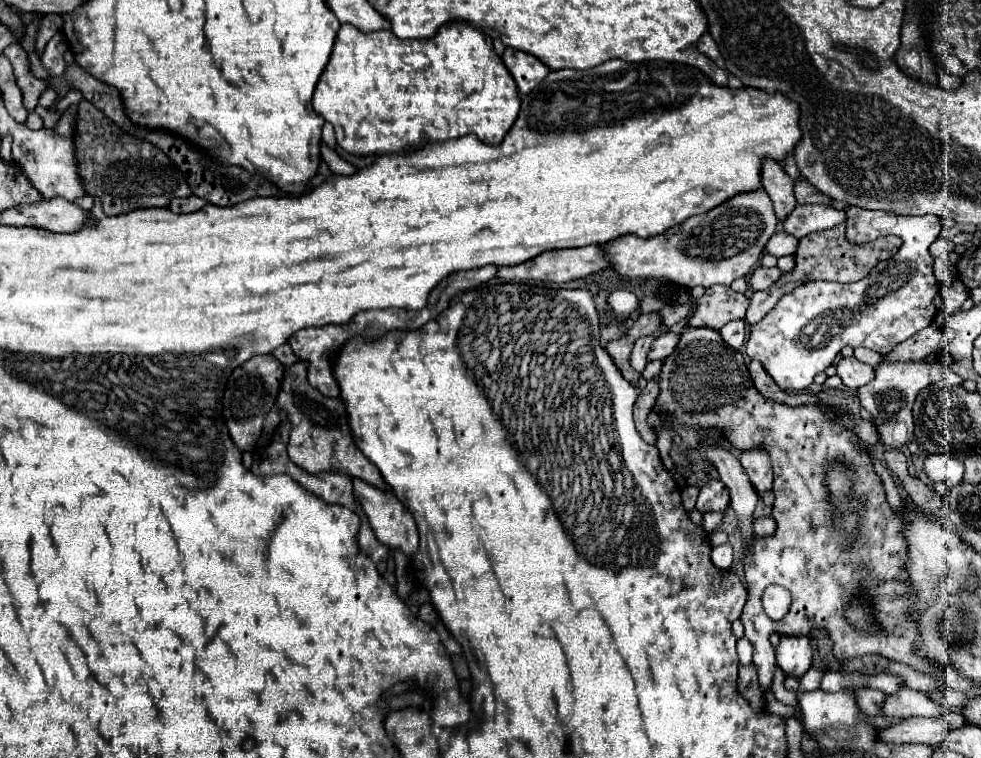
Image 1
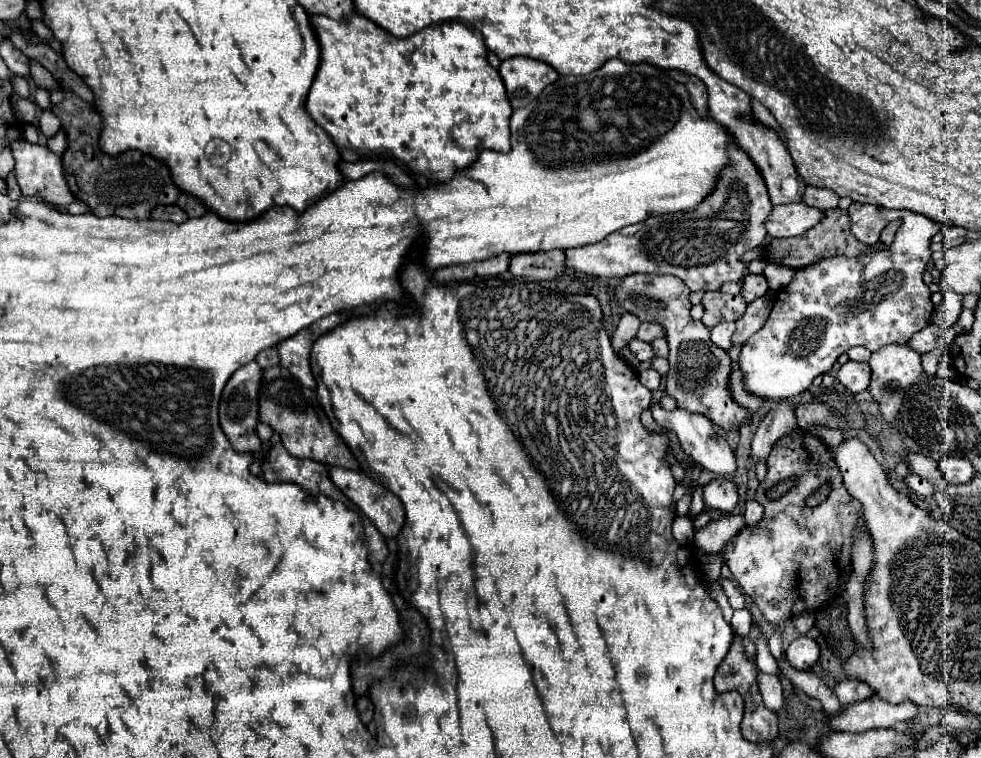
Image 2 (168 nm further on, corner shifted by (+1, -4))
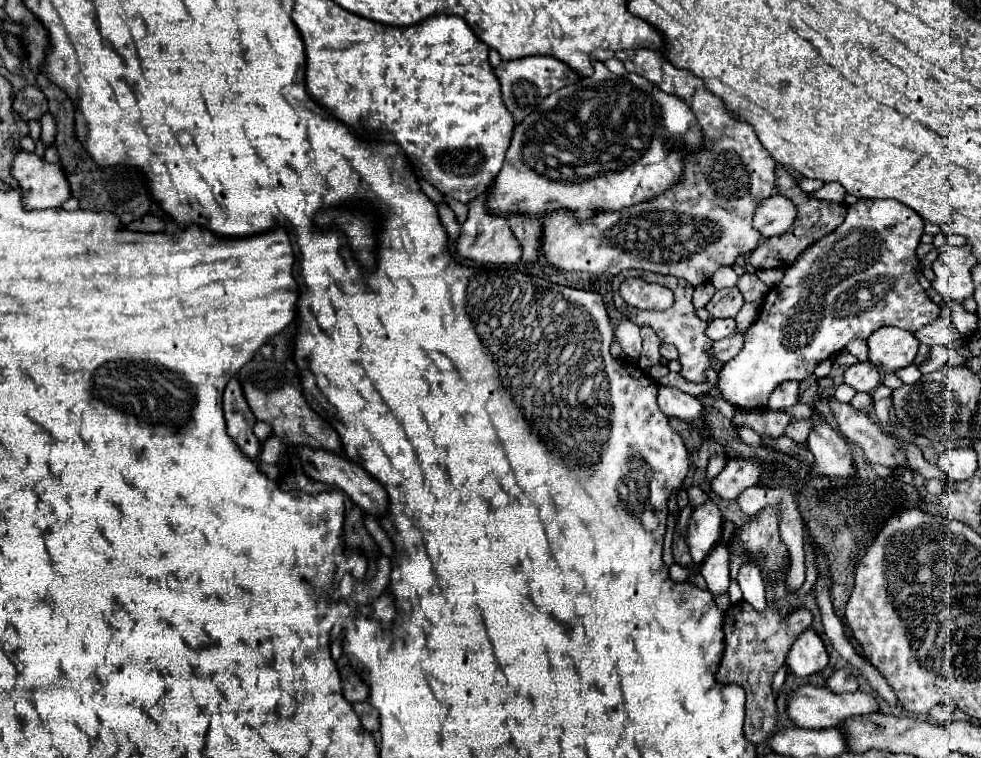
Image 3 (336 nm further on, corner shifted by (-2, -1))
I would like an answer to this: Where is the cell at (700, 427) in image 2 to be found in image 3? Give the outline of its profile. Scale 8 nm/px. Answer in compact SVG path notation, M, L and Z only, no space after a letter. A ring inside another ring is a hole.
M658 384L658 408L662 414L672 414L682 418L688 424L694 424L702 430L706 436L706 424L702 422L702 404L698 402L696 396L690 396L674 386L664 386Z

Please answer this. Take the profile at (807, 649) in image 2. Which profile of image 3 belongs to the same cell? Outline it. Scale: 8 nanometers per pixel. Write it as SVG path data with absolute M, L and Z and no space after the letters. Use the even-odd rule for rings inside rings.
M812 628L804 630L800 638L796 638L786 656L786 666L792 670L792 674L800 678L820 672L822 668L826 668L826 664L828 664L826 646L818 632Z

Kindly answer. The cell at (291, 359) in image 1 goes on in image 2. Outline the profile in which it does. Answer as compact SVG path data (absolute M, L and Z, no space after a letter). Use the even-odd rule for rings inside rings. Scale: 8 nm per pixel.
M265 349L265 351L261 351L261 353L257 355L255 361L257 361L263 369L267 369L267 367L275 367L275 365L279 365L279 355L277 355L275 349Z

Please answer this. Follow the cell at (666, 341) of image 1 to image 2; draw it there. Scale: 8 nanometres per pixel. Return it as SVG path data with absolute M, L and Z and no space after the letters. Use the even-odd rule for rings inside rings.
M633 339L633 341L629 343L629 347L631 347L633 355L635 355L639 361L651 361L651 359L655 357L655 351L653 351L653 347L651 347L649 343L645 343L645 341Z

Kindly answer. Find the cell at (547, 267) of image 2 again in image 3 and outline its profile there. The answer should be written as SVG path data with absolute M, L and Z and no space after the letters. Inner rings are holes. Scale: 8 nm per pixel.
M510 214L508 224L522 246L522 260L536 262L540 256L540 218Z

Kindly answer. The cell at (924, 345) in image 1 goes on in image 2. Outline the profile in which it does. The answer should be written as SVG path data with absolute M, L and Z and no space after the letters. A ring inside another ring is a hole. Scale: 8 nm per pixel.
M929 323L925 329L921 329L919 333L915 333L911 339L909 339L909 347L917 353L927 353L931 349L935 349L935 343L939 339L939 335L943 333L943 329L937 325L937 323Z

